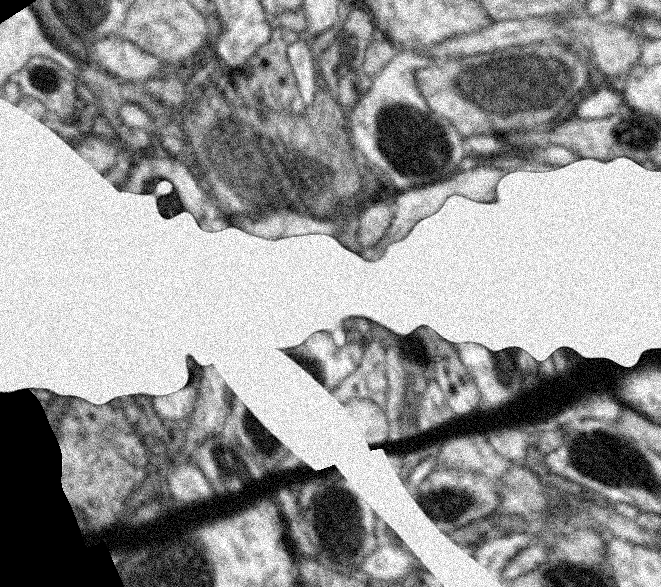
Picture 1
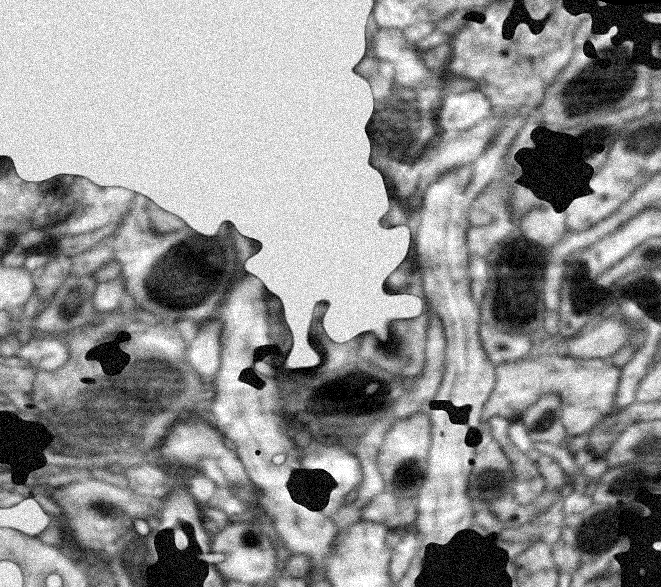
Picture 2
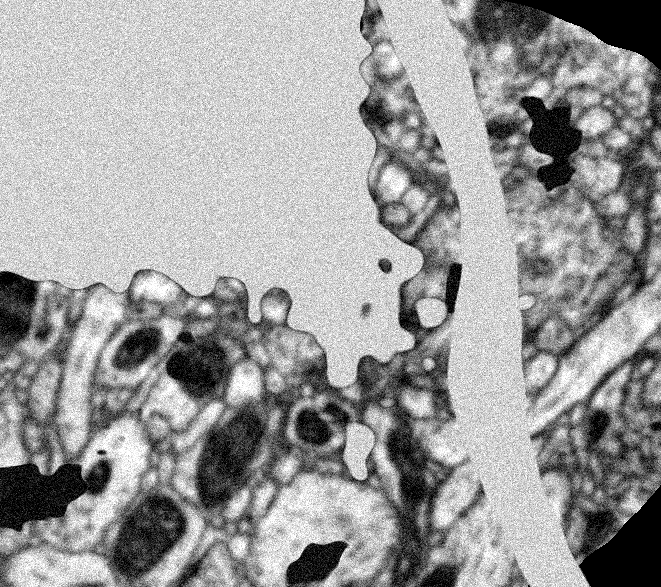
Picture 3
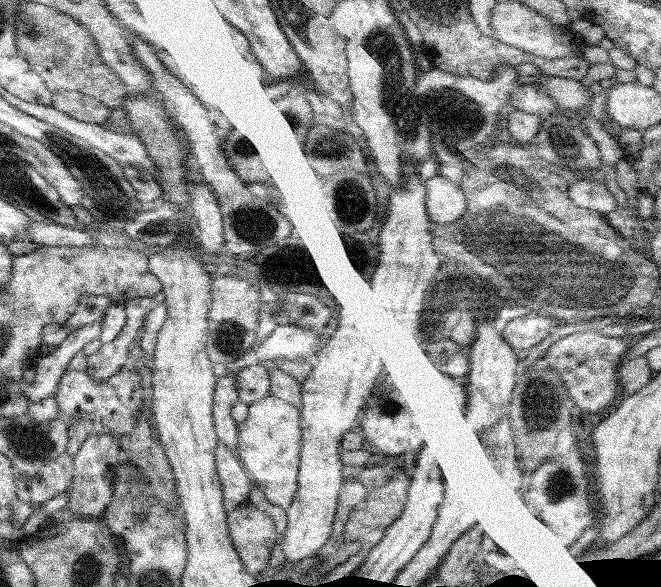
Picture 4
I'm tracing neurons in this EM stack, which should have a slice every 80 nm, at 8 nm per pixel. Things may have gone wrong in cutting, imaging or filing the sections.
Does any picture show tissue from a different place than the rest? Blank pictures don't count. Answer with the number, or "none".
3

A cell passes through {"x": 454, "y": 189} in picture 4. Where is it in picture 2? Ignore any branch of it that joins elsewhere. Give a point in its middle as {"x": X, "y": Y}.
{"x": 200, "y": 353}

